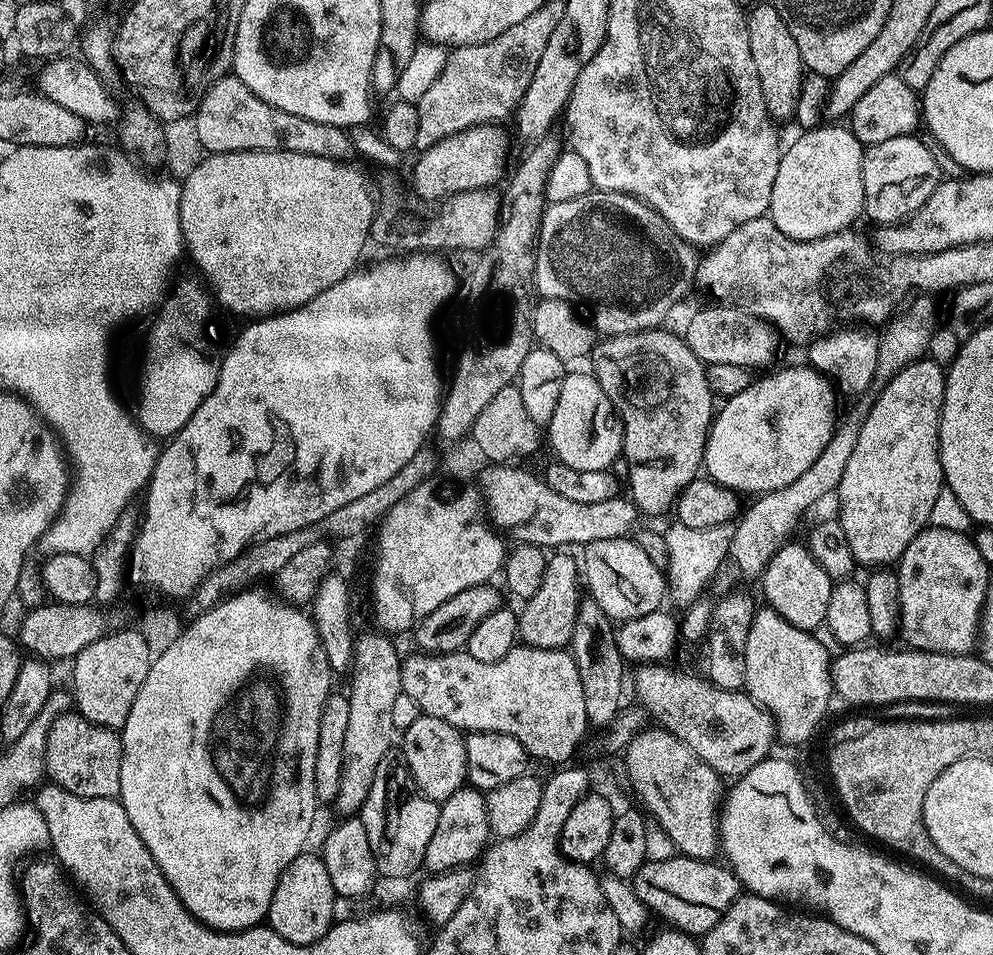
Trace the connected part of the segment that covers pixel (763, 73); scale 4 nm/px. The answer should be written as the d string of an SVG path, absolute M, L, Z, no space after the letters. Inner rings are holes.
M770 2L758 5L752 12L750 10L746 19L751 58L754 59L754 66L758 71L759 85L762 86L763 102L767 106L768 115L776 122L793 119L804 77L798 44L791 37L790 30L778 10Z

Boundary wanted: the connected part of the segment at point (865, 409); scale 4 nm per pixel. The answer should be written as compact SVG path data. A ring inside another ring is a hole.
M920 294L907 306L901 307L893 315L892 319L883 325L879 333L880 345L878 346L877 365L874 368L874 376L870 386L855 397L855 404L844 416L839 419L836 430L831 436L826 449L814 460L812 466L796 478L789 486L782 486L779 490L761 493L749 509L741 513L735 523L733 538L729 551L729 559L746 574L761 575L770 558L783 545L786 537L796 526L803 521L807 508L823 497L825 493L838 490L842 480L843 471L850 460L851 451L858 442L859 431L869 417L870 409L877 401L877 396L884 387L906 366L910 366L915 360L921 359L927 353L930 346L930 338L936 333L938 321L936 321L936 304L931 295Z

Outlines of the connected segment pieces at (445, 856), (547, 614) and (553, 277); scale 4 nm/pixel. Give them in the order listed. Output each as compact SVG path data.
M465 786L442 801L438 814L438 827L426 846L424 868L429 873L452 872L455 868L463 868L479 861L484 849L490 843L484 798L485 793L479 788Z
M556 550L547 557L542 584L534 596L523 601L519 609L520 630L518 640L529 648L562 648L567 649L572 643L574 618L580 605L582 594L576 590L578 584L578 560L571 556L571 551Z
M593 190L587 192L582 198L574 198L574 202L558 202L557 204L548 204L544 210L544 221L540 227L540 241L536 243L536 286L535 291L539 293L541 297L545 300L565 300L573 306L581 306L580 304L585 304L586 307L592 311L592 316L590 315L591 323L594 325L595 330L601 337L607 338L610 336L621 336L622 334L630 334L631 332L647 332L650 328L661 327L665 322L664 319L672 312L672 307L687 294L688 291L693 291L694 285L696 283L696 270L700 265L701 257L696 256L697 249L691 244L687 244L680 235L672 229L670 222L666 222L666 218L662 218L662 214L658 214L658 210L654 210L649 204L644 200L639 200L636 196L631 196L630 194L622 194L621 192L602 192L599 190Z

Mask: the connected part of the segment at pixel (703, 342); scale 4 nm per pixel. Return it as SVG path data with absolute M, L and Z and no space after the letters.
M716 306L720 308L700 308L682 329L684 341L698 354L705 365L723 362L729 366L742 366L749 370L767 369L776 351L782 345L782 336L767 320L750 314L745 308Z

